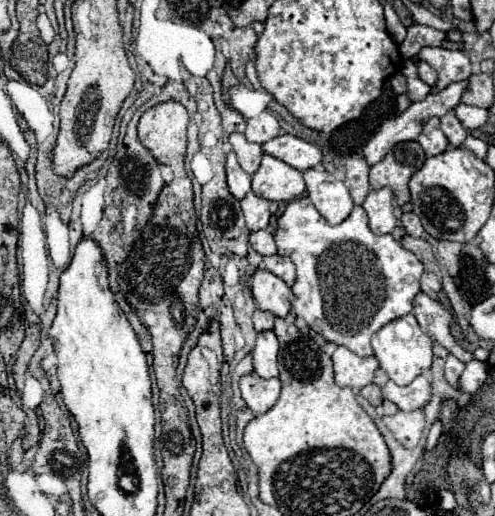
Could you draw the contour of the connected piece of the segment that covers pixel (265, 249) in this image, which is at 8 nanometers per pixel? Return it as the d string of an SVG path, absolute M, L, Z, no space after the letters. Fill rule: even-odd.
M258 230L258 232L252 232L250 234L250 244L252 248L262 254L262 256L270 256L270 254L276 254L276 244L274 244L274 236L268 232L268 230Z

